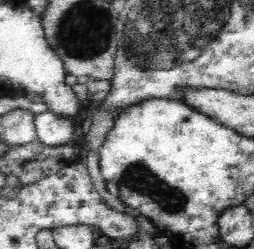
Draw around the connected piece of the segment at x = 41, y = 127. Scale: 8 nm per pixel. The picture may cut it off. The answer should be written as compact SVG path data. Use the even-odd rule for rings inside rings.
M52 111L41 112L34 116L36 138L46 146L60 146L68 143L74 127L68 119L53 115Z

